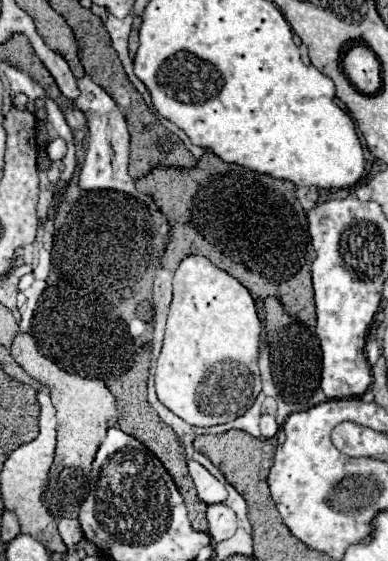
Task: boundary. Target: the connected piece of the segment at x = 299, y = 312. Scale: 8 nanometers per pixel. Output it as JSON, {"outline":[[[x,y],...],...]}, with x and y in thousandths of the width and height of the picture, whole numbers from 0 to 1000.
{"outline":[[[531,271],[500,299],[397,299],[371,317],[351,321],[351,335],[397,353],[418,381],[438,399],[438,431],[418,456],[428,481],[454,481],[479,456],[531,456],[552,474],[582,481],[624,510],[634,510],[660,538],[706,528],[727,538],[737,560],[784,574],[789,581],[814,578],[809,520],[799,499],[799,471],[814,460],[799,435],[789,378],[763,357],[763,332],[742,321],[711,321],[701,314],[660,310],[613,292],[582,292],[557,275]]]}

